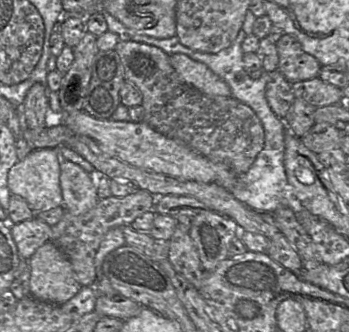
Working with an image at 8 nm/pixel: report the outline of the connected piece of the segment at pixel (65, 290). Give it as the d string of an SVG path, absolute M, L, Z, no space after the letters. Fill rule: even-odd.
M51 241L38 248L28 264L29 295L38 300L61 306L82 287L68 258Z

